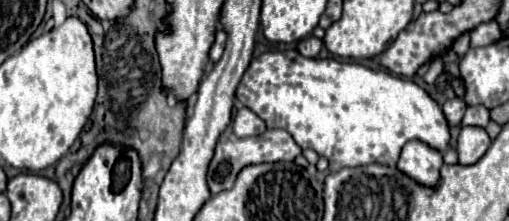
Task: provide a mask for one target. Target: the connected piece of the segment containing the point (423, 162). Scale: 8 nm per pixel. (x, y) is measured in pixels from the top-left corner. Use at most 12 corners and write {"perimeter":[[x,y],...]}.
{"perimeter":[[406,142],[396,168],[420,186],[436,186],[442,154]]}

